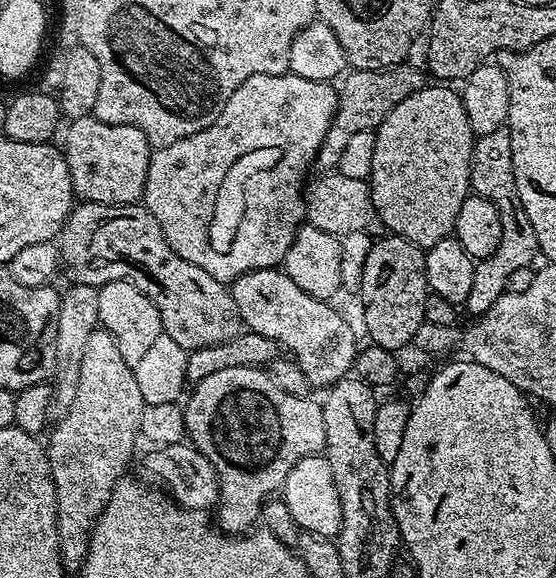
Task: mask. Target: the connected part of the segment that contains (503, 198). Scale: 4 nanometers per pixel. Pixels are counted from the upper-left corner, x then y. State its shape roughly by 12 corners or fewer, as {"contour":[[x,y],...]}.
{"contour":[[509,128],[474,142],[470,187],[500,214],[465,312],[488,311],[539,256],[512,171]]}

